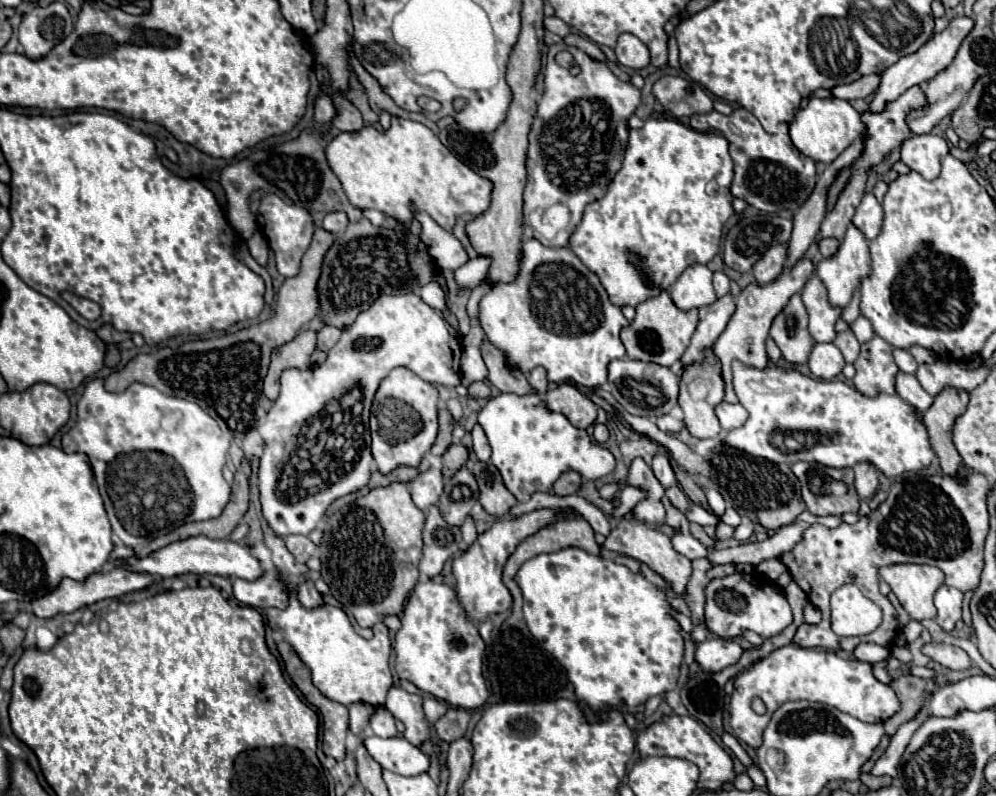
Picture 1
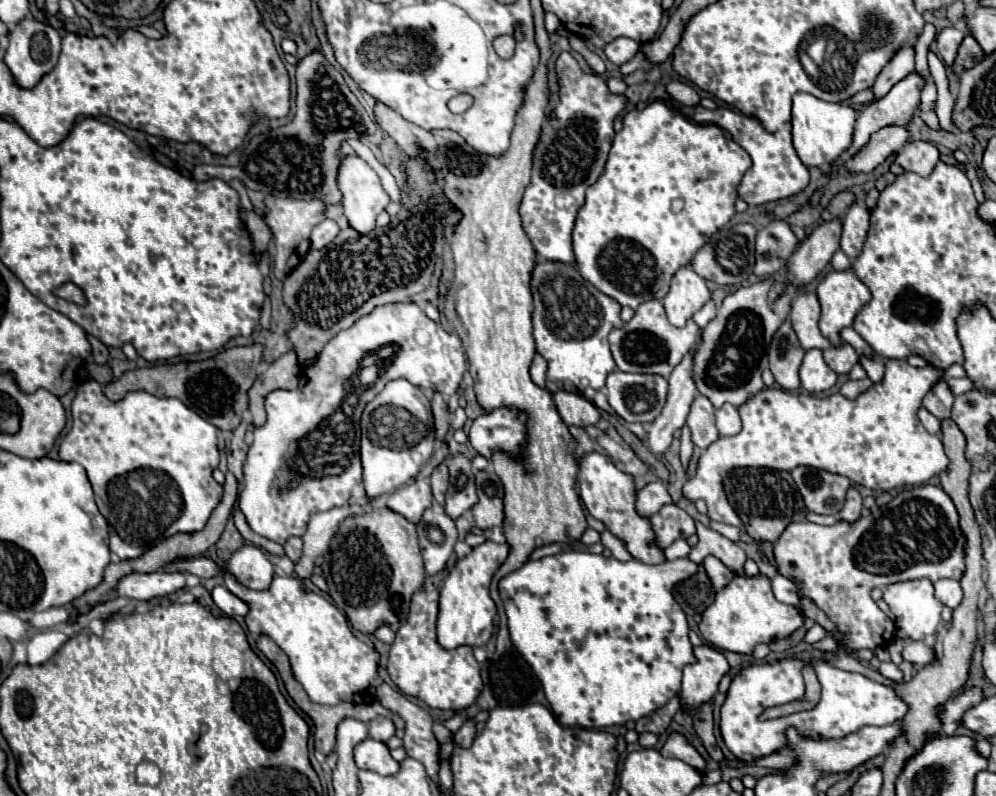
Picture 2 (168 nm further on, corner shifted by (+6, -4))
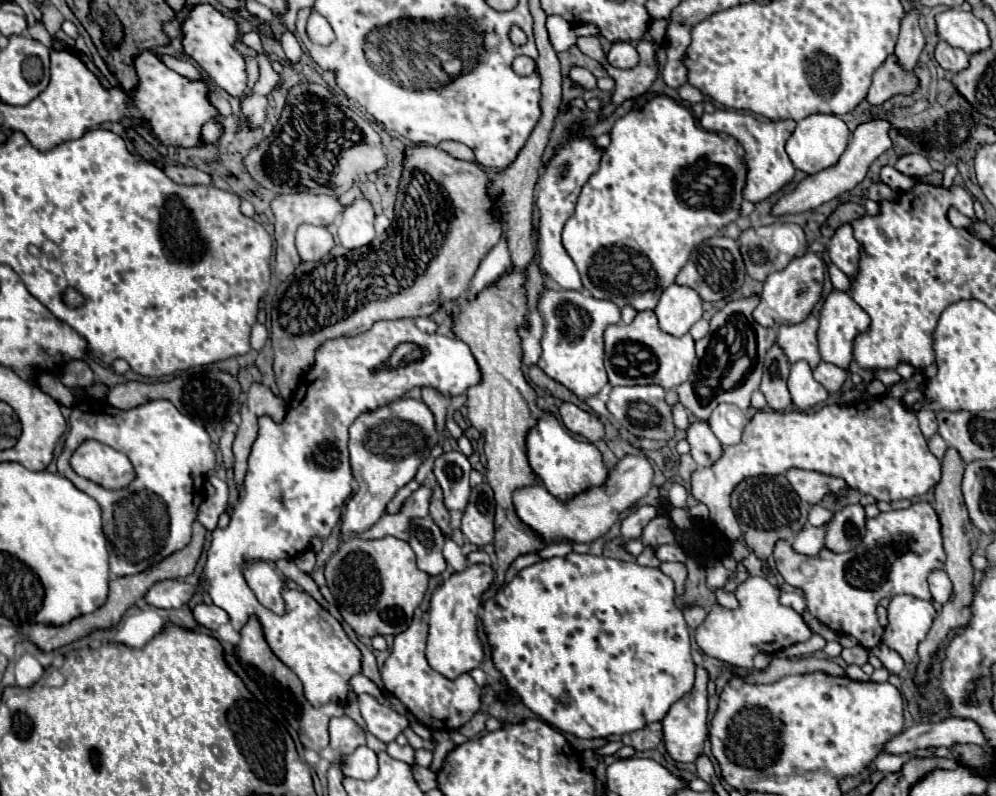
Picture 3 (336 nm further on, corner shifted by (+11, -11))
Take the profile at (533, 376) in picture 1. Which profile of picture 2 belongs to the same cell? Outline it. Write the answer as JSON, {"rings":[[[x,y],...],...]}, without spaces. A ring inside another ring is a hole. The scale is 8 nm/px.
{"rings":[[[535,353],[533,363],[531,363],[531,379],[533,379],[533,383],[539,385],[539,387],[545,387],[545,373],[547,373],[547,361],[539,353]]]}

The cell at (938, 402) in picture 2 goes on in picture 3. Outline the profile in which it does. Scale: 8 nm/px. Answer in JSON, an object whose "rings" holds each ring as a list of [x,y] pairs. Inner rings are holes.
{"rings":[[[920,410],[918,412],[918,422],[920,422],[920,430],[922,434],[928,438],[938,430],[938,422],[936,422],[936,412],[932,410]]]}

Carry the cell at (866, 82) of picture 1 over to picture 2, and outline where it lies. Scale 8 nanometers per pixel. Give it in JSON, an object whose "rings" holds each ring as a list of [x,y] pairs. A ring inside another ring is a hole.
{"rings":[[[905,47],[899,49],[895,53],[895,57],[889,61],[889,65],[879,73],[877,81],[873,83],[873,91],[875,91],[875,99],[885,97],[885,93],[889,93],[889,89],[905,79],[909,73],[915,71],[915,49],[913,47]]]}

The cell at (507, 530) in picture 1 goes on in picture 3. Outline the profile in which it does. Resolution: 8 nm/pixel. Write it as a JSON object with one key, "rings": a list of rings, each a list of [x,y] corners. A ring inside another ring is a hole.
{"rings":[[[472,564],[464,572],[454,572],[448,580],[444,580],[438,590],[432,594],[430,610],[428,610],[428,648],[426,658],[428,664],[446,678],[456,678],[472,668],[478,668],[484,658],[484,648],[478,638],[478,612],[480,612],[480,596],[490,588],[494,580],[494,570],[490,564]]]}

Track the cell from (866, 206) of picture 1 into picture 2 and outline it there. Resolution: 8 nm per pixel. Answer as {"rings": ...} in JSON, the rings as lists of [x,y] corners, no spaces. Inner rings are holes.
{"rings":[[[853,203],[841,223],[841,251],[853,261],[861,253],[869,231],[869,209],[863,203]]]}

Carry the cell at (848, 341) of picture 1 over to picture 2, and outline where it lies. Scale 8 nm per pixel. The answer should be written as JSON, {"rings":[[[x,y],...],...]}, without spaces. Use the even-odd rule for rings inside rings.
{"rings":[[[843,343],[841,347],[831,347],[831,349],[823,351],[823,359],[837,375],[847,375],[851,371],[851,367],[859,361],[859,355],[855,353],[855,349],[851,345]]]}

